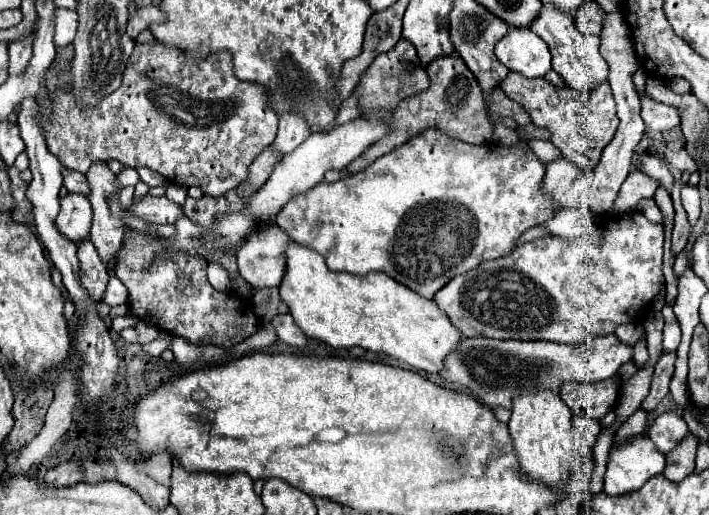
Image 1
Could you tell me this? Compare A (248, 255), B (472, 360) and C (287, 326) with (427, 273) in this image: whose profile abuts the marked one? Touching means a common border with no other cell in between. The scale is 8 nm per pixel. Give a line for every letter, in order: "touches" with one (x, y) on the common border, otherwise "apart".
A: touches (284, 229)
B: apart
C: apart

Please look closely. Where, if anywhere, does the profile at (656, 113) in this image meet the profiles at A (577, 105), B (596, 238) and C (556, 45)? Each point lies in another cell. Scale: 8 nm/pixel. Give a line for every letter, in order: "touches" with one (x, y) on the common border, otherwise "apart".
A: apart
B: apart
C: apart

